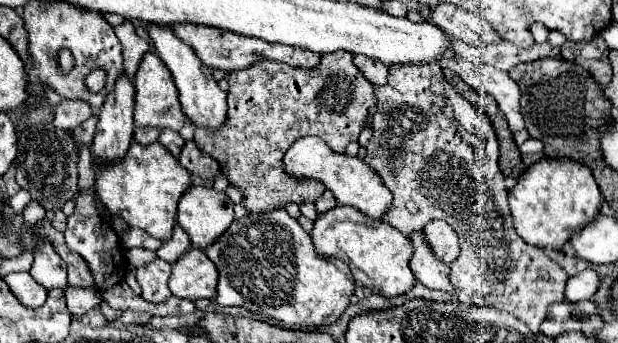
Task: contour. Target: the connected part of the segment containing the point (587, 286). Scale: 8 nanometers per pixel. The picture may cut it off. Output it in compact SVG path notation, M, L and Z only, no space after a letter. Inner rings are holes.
M584 270L568 280L566 286L566 298L570 302L580 302L580 300L592 300L592 296L600 288L600 276L594 270Z

